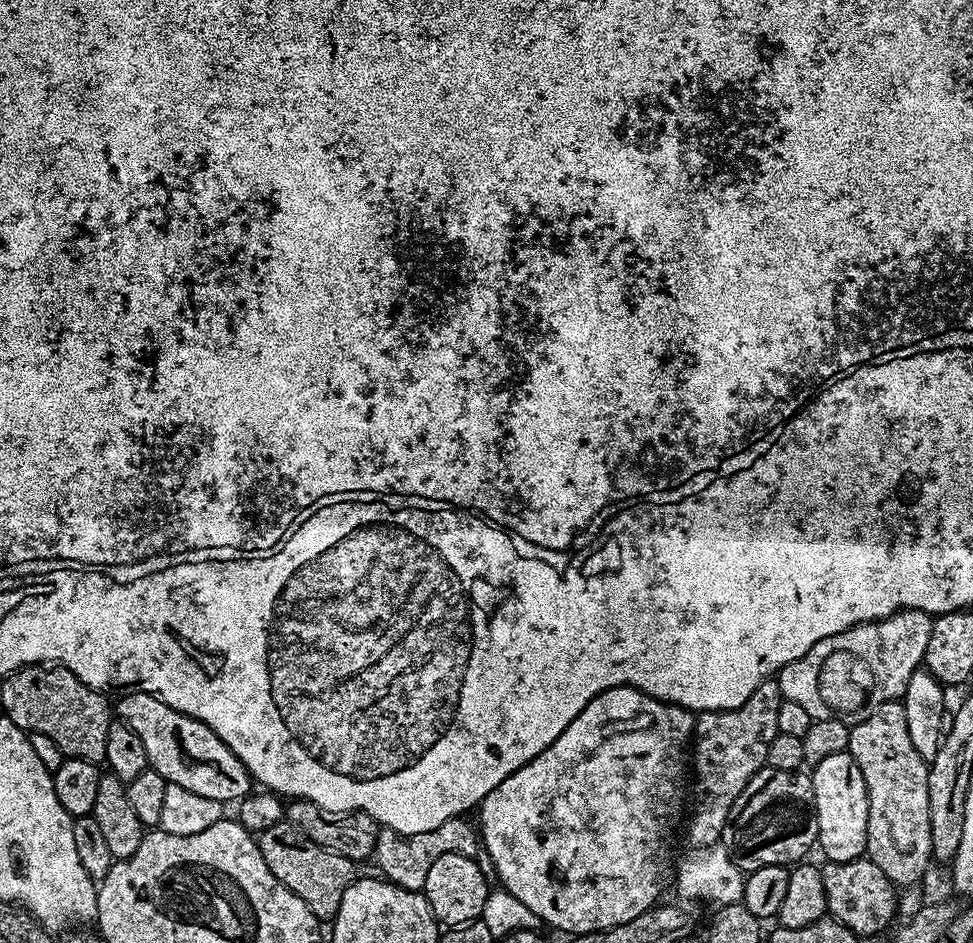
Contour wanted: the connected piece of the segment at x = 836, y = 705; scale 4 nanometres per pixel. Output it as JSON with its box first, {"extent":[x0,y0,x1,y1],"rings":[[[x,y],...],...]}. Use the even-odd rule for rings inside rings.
{"extent":[780,608,932,726],"rings":[[[903,608],[892,616],[822,638],[802,658],[780,669],[781,697],[798,702],[812,720],[841,719],[851,726],[870,718],[878,706],[903,697],[910,678],[924,663],[932,621],[927,612]]]}

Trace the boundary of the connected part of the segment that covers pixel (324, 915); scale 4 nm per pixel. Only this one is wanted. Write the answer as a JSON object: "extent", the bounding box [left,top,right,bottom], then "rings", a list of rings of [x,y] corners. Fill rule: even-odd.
{"extent":[258,822,358,922],"rings":[[[281,822],[270,826],[270,830],[259,833],[258,843],[262,850],[262,858],[266,866],[270,866],[270,874],[289,888],[321,922],[331,922],[338,914],[338,906],[342,906],[342,894],[358,879],[357,861],[346,858],[334,850],[326,850],[318,846],[298,826]]]}

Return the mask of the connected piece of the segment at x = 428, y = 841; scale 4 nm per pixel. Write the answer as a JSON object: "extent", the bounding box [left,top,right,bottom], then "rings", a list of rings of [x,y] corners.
{"extent":[374,818,482,892],"rings":[[[457,818],[442,822],[429,832],[422,834],[410,834],[404,836],[396,832],[393,828],[381,827],[376,843],[374,861],[380,867],[379,875],[383,879],[405,888],[411,892],[421,891],[426,882],[426,874],[430,874],[430,866],[434,866],[437,858],[442,858],[442,854],[462,854],[463,856],[475,857],[476,851],[479,853],[482,848],[482,841],[477,829],[467,824],[467,819]]]}

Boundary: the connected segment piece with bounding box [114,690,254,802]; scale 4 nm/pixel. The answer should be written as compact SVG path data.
M128 690L121 696L124 697L114 704L115 715L138 734L146 749L149 768L162 774L168 784L221 802L239 802L253 791L254 781L246 766L242 766L238 754L234 754L210 726L166 706L166 702L149 692Z

